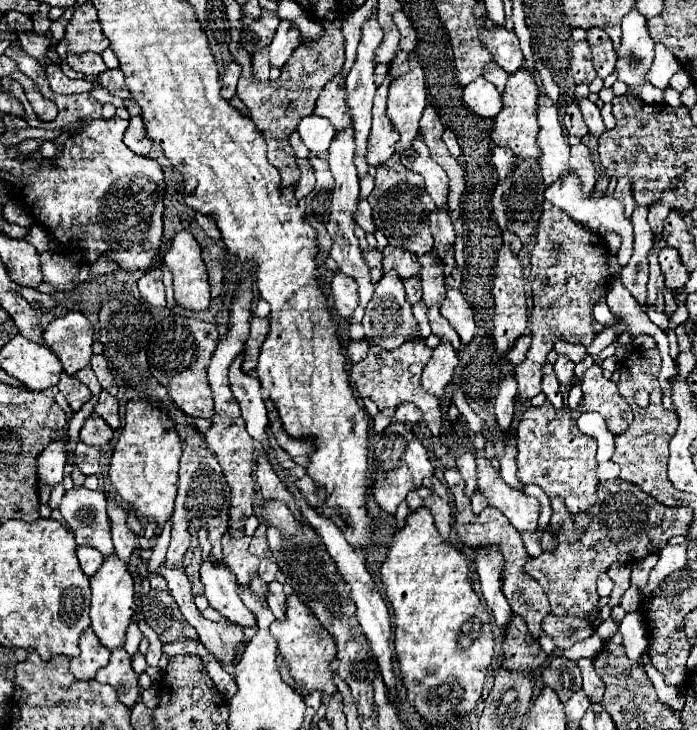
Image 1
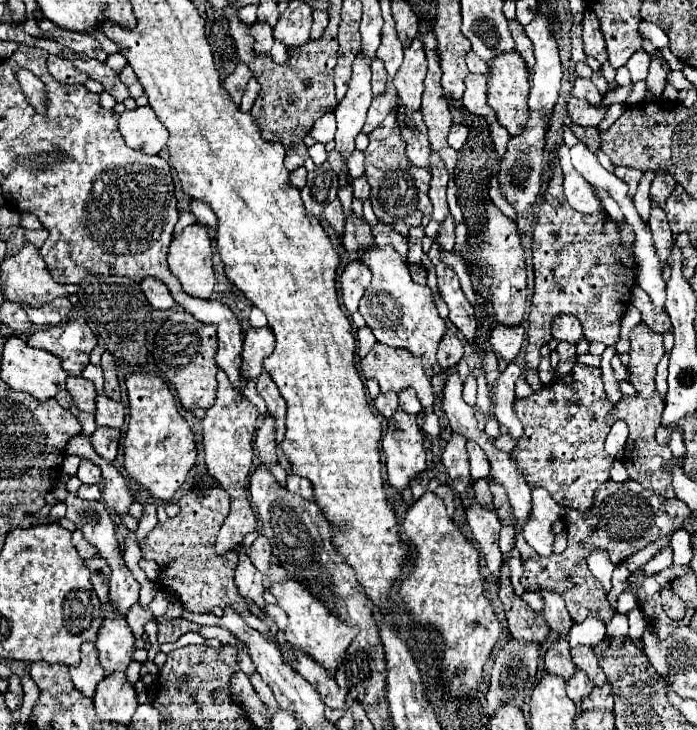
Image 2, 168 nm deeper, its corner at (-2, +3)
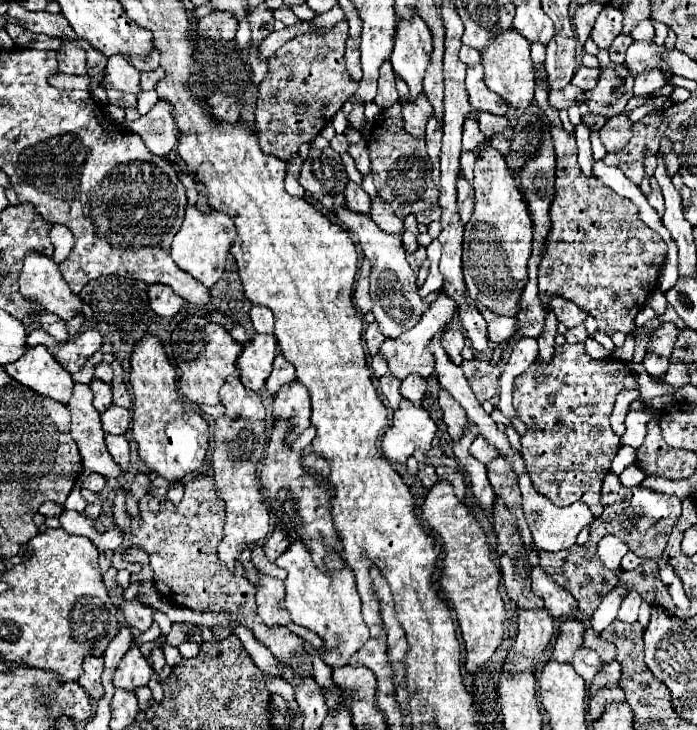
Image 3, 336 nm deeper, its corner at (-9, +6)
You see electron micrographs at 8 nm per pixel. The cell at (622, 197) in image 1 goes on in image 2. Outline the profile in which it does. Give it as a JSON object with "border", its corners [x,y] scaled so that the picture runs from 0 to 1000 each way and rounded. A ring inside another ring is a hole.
{"border":[[[881,229],[881,237],[884,237],[892,248],[901,251],[901,256],[904,256],[904,270],[907,270],[910,262],[912,262],[912,256],[915,256],[915,248],[918,248],[918,242],[921,242],[921,234],[915,234],[915,232],[901,232],[901,229]]]}

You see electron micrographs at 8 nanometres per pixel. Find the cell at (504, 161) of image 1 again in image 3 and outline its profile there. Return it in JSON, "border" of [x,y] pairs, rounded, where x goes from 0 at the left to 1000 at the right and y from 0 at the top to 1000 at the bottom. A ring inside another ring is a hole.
{"border":[[[681,153],[684,167],[699,189],[722,186],[727,195],[736,195],[736,173],[725,159],[707,159],[702,153]]]}

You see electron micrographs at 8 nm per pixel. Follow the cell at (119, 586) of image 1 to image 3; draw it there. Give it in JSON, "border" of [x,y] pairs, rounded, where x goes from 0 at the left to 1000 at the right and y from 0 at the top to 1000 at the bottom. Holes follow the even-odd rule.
{"border":[[[191,882],[174,901],[162,926],[162,937],[176,945],[194,945],[199,940],[208,940],[217,923],[220,923],[220,915],[214,912],[211,901],[202,896],[199,885]]]}

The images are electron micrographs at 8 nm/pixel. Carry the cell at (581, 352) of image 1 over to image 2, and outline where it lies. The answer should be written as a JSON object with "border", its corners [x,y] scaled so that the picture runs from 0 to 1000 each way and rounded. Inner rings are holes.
{"border":[[[803,429],[803,432],[795,434],[792,459],[795,459],[798,467],[815,467],[815,470],[824,470],[824,473],[838,462],[832,440],[824,432],[815,432],[815,429]]]}

